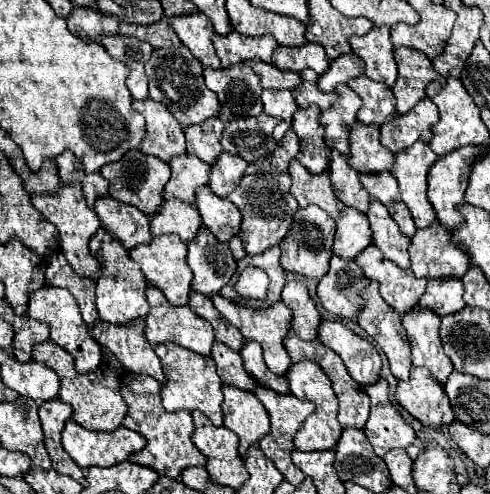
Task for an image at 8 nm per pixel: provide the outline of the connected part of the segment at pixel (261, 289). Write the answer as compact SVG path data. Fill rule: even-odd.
M244 268L238 276L238 282L234 286L238 296L242 298L256 298L266 300L268 294L268 274L258 268Z

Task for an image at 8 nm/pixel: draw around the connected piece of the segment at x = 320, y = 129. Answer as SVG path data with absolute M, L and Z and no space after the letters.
M316 104L308 108L300 108L292 120L292 130L300 138L300 152L296 160L310 172L322 174L330 162L330 148L324 142L324 124L318 120L320 108Z

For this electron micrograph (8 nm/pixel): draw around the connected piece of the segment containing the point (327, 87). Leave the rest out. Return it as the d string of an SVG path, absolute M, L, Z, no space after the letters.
M344 54L330 62L328 72L318 78L318 88L322 92L336 92L338 84L348 84L354 78L364 76L364 62L356 54Z

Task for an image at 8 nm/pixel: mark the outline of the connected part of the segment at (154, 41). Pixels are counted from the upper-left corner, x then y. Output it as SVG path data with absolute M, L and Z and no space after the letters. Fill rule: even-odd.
M162 18L160 22L148 24L148 26L138 26L138 24L124 24L120 22L120 34L124 36L136 36L142 42L148 42L152 48L170 48L170 46L180 46L180 38L168 24L168 18Z

